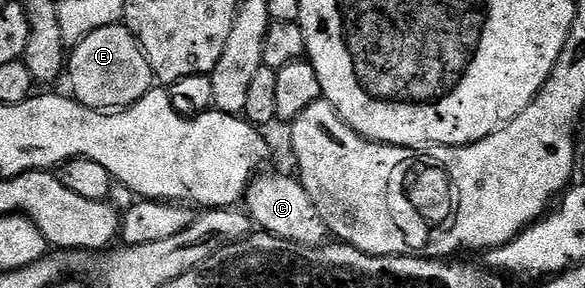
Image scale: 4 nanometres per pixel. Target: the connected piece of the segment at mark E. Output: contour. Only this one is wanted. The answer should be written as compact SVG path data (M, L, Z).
M125 25L101 27L79 41L68 55L68 79L69 75L73 98L95 109L130 107L147 95L156 83L146 54Z

